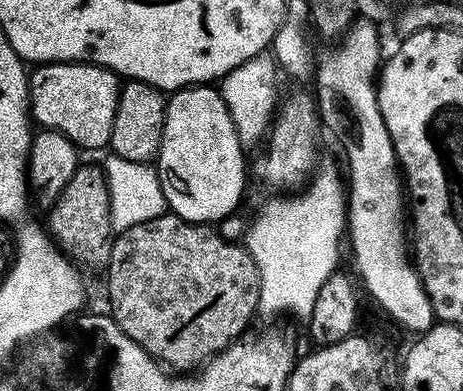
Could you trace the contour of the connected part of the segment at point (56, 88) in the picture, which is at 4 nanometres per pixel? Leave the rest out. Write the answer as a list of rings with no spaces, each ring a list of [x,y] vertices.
[[[51,61],[31,68],[28,73],[29,112],[43,130],[54,129],[79,150],[103,149],[110,144],[112,119],[118,102],[120,78],[111,69],[81,61]]]

